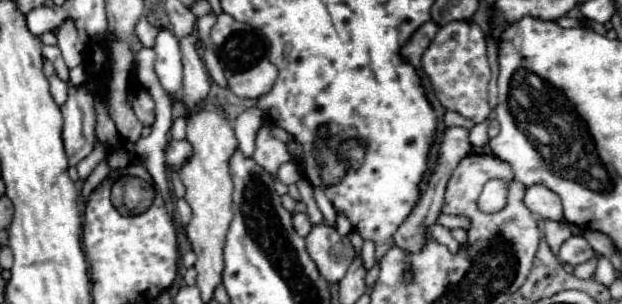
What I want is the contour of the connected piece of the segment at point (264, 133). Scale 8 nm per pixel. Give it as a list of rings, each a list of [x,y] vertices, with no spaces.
[[[262,126],[256,134],[256,150],[254,150],[252,158],[254,158],[254,162],[258,162],[258,166],[262,166],[272,176],[278,172],[278,168],[284,162],[292,160],[284,142],[280,142],[276,136],[272,136],[272,130],[268,126]]]

